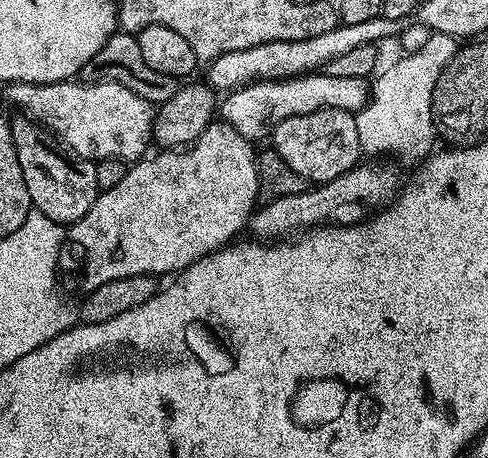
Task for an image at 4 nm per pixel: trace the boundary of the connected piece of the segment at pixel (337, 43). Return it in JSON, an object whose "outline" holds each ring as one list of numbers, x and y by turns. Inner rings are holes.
{"outline":[[386,18,367,20,364,24,338,24,331,32,323,32,323,36,311,36,307,40,275,40,267,44,255,44,255,48,243,48,239,52,227,52,223,56,208,63,208,85,214,91,228,92,238,90,241,86,249,86,252,82,264,82,267,78,280,78,298,74,310,74,320,71,335,56,343,56,343,52,351,52,351,48,359,48,359,44,372,46,380,43,380,38,389,38,398,33,399,23]]}

